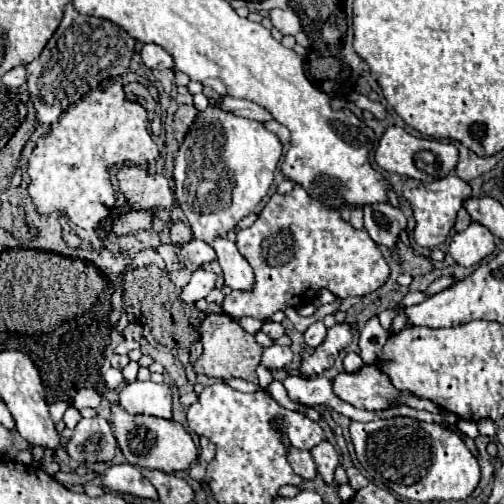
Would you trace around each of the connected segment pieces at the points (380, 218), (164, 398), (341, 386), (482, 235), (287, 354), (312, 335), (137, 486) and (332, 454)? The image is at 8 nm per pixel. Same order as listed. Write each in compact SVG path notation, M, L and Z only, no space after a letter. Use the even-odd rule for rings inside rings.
M390 202L368 204L364 206L364 228L376 244L392 248L398 240L398 232L406 228L406 218L400 208Z
M130 382L120 390L120 404L132 414L150 414L172 420L172 390L164 382Z
M374 364L364 366L356 374L340 372L332 380L332 390L340 400L362 410L384 410L390 408L396 400L400 400L416 410L428 410L434 414L442 412L430 400L420 400L416 396L404 396L402 392L396 392L390 380Z
M472 222L466 230L454 234L448 252L460 266L474 266L492 254L494 248L492 232L486 226Z
M270 346L264 348L262 354L262 366L266 366L268 370L280 370L284 366L288 366L292 362L292 350L290 346Z
M314 322L306 332L304 332L304 340L308 346L320 346L326 338L326 326L322 322Z
M132 464L110 466L104 472L104 486L120 494L134 494L140 498L158 498L156 488L142 476L140 468Z
M324 440L324 442L320 442L316 448L312 448L310 454L312 454L314 462L316 462L316 470L318 470L318 474L322 476L324 484L326 484L326 486L336 486L334 470L336 470L338 464L340 464L340 456L338 456L336 448L334 448L328 440Z

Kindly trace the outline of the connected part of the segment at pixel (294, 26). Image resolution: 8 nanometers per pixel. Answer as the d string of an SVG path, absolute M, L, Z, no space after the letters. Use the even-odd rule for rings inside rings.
M274 8L274 10L270 10L270 20L272 20L272 26L276 26L282 34L292 34L294 36L302 30L300 18L296 16L296 12L292 8L286 8L286 10Z

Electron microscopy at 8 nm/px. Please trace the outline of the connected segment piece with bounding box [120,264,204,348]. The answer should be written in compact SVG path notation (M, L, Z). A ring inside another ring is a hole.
M156 264L138 267L122 274L120 284L124 288L124 306L136 308L142 322L146 316L146 326L150 328L150 334L154 334L156 342L168 348L190 348L190 344L200 338L200 324L204 320L204 312L200 312L194 304L184 304L180 300L182 288L174 286L166 270L158 268Z

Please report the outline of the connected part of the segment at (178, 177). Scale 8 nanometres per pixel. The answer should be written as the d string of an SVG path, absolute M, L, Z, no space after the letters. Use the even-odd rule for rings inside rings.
M208 104L206 110L198 112L194 124L186 132L180 148L174 154L174 166L172 166L176 182L174 194L192 226L194 238L210 244L216 236L226 236L230 230L234 230L236 224L244 216L248 216L268 194L268 188L274 182L274 170L280 156L282 156L282 144L278 136L266 130L262 122L240 118L232 112L222 110L218 104Z

